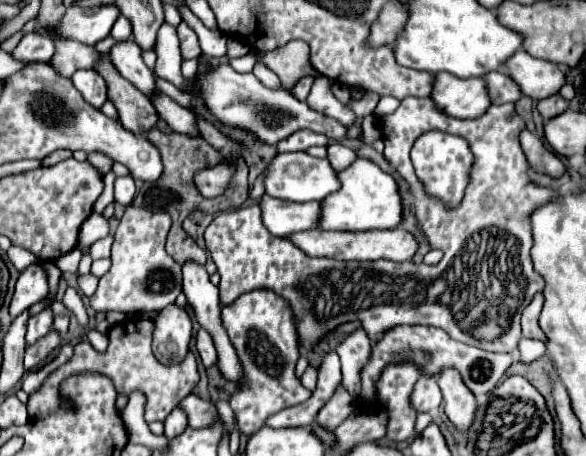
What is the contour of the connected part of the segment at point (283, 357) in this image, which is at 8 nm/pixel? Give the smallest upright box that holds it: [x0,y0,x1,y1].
[222,290,312,436]

